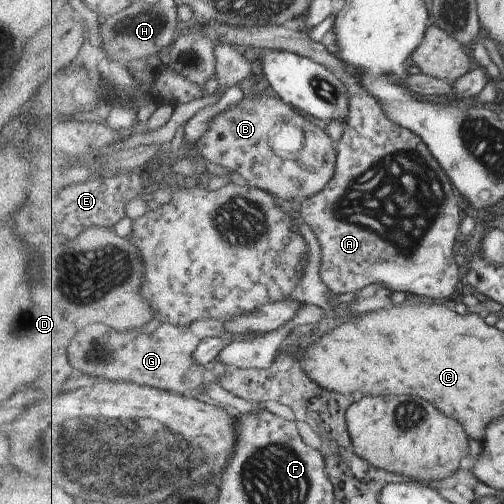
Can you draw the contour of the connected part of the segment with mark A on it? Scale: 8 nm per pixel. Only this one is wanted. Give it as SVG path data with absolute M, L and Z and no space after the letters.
M361 92L349 100L346 128L337 142L336 175L315 196L304 199L299 218L316 235L321 248L320 278L334 294L361 292L369 285L383 284L389 290L423 298L452 298L461 272L455 260L455 242L461 228L459 190L451 184L427 143L413 130L389 120L375 96Z

